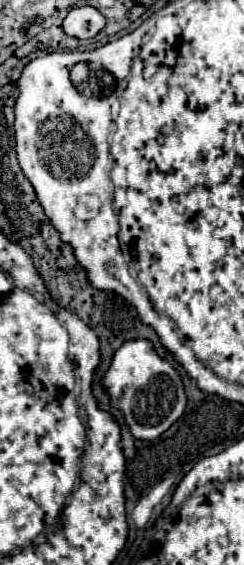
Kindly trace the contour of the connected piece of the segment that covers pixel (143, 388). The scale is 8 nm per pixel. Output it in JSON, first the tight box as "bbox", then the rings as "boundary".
{"bbox":[103,340,187,440],"boundary":[[[129,340],[113,356],[113,362],[103,378],[105,388],[111,394],[111,402],[125,416],[127,426],[135,438],[155,440],[177,422],[187,404],[185,388],[177,370],[161,358],[149,340]]]}

